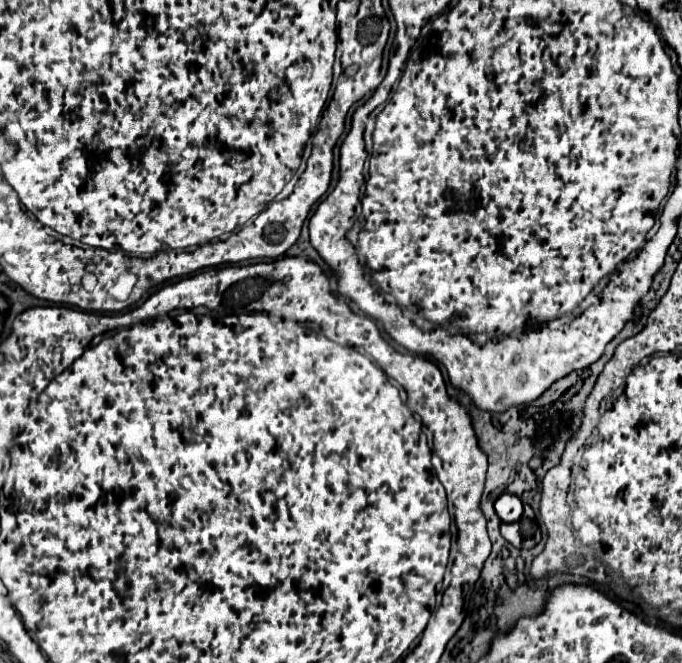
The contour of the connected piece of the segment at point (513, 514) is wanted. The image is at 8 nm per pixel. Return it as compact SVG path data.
M505 493L495 501L495 511L503 523L515 523L523 515L523 503L519 497Z

